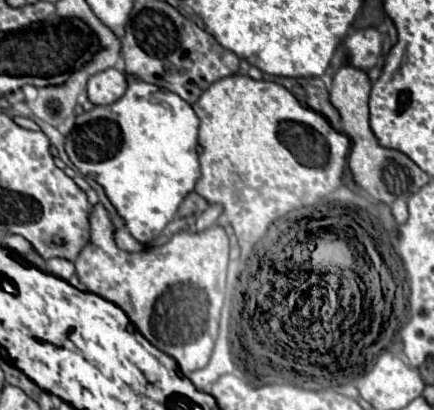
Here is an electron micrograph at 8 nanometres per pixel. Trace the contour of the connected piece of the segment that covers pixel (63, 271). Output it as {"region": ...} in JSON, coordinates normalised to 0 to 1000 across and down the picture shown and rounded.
{"region":[[[111,632],[106,637],[106,666],[157,685],[171,671],[171,646],[152,632]]]}

